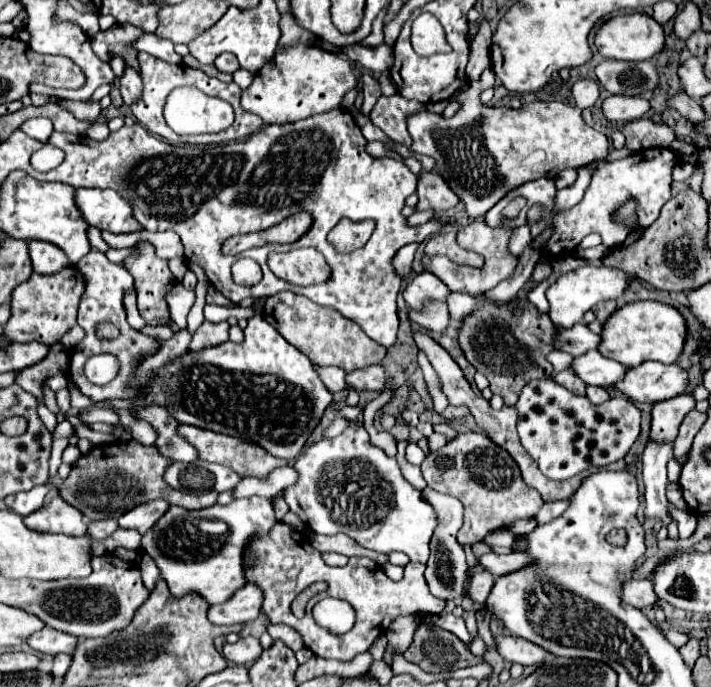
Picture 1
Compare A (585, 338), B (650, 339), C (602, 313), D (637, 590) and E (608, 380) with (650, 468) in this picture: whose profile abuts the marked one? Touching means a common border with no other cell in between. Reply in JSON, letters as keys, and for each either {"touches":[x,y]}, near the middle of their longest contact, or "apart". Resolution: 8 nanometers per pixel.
{"A":"apart","B":"apart","C":"apart","D":"apart","E":"apart"}

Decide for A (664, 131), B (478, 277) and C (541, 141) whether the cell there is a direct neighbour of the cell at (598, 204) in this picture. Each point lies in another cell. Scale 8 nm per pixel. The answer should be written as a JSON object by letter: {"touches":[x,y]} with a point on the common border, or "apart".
{"A":{"touches":[650,147]},"B":{"touches":[496,227]},"C":{"touches":[515,188]}}

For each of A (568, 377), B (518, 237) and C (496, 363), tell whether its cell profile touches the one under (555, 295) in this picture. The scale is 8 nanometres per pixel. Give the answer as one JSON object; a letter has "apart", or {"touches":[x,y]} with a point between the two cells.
{"A":"apart","B":"apart","C":{"touches":[550,319]}}

